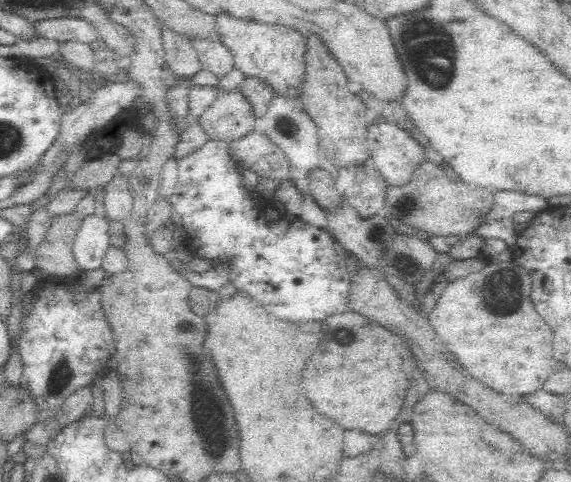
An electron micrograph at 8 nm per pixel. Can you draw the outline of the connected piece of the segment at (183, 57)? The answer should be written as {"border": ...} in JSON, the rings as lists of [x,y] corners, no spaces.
{"border":[[[164,28],[163,38],[165,38],[166,70],[191,78],[197,71],[203,69],[196,51],[184,39],[179,39],[176,32]]]}

